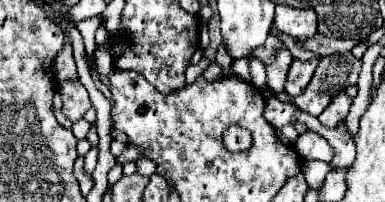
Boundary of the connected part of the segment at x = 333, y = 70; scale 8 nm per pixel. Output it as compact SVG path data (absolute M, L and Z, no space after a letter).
M352 52L320 58L310 84L300 96L294 98L294 104L310 116L320 116L336 94L344 92L346 86L358 82L360 68L362 60L354 58Z

